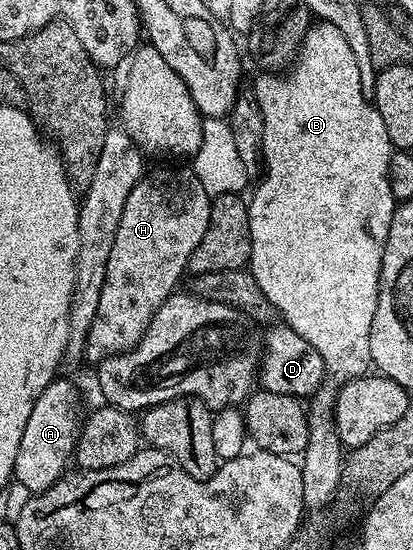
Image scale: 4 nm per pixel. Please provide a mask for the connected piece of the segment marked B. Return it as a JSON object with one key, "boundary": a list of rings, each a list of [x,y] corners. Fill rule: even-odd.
{"boundary":[[[315,20],[303,37],[302,45],[289,66],[286,78],[277,72],[263,72],[254,81],[252,92],[258,100],[258,106],[264,119],[264,139],[262,140],[262,163],[264,172],[261,174],[254,194],[248,197],[250,206],[250,263],[248,270],[259,284],[260,290],[278,310],[278,316],[285,324],[300,335],[300,339],[308,339],[312,347],[316,347],[316,355],[324,361],[327,374],[332,378],[339,377],[339,382],[351,381],[354,377],[365,377],[371,372],[370,336],[372,335],[372,315],[376,315],[376,299],[378,284],[382,270],[382,256],[386,250],[386,240],[390,224],[394,218],[396,202],[390,186],[390,156],[396,152],[394,144],[388,139],[388,130],[384,127],[384,119],[374,109],[371,98],[365,97],[360,87],[360,67],[356,67],[356,55],[352,55],[352,47],[348,47],[348,39],[332,27],[332,23]]]}

